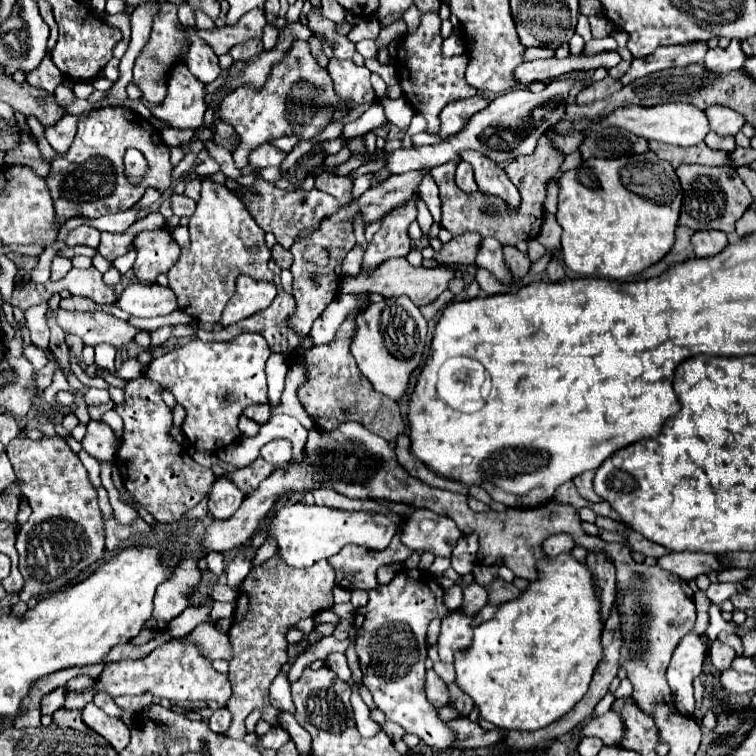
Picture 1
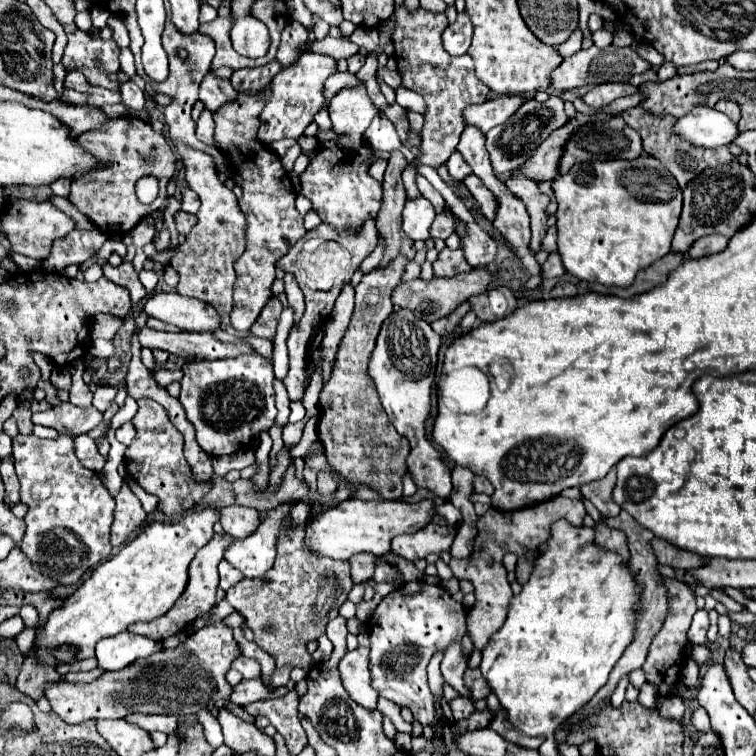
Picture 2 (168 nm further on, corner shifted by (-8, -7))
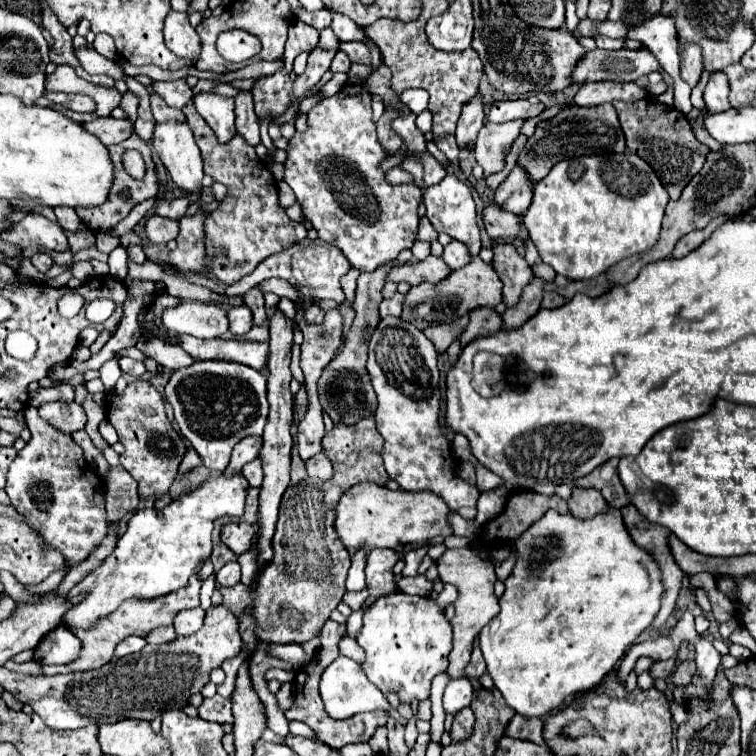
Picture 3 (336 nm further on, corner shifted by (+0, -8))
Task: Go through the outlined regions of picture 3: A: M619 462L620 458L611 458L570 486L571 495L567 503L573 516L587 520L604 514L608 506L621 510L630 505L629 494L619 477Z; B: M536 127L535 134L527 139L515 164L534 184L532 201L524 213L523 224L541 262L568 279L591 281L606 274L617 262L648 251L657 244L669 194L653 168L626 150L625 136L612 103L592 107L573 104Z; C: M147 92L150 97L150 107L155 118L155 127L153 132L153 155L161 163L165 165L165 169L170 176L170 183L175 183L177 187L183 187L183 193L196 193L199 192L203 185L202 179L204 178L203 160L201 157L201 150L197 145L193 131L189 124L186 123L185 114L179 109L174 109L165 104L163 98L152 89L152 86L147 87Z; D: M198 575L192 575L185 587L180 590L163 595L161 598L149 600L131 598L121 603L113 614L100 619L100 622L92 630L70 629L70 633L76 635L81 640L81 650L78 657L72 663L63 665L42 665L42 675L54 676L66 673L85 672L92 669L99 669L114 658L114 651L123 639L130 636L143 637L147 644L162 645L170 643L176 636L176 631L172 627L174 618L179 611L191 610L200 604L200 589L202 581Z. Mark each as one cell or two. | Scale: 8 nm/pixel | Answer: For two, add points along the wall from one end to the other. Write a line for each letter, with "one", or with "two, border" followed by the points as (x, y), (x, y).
A: two, border (573, 484), (583, 488), (595, 488), (608, 505)
B: two, border (625, 150), (604, 154), (576, 155), (559, 160), (544, 177), (534, 184)
C: two, border (156, 122), (166, 119), (185, 122)
D: two, border (171, 626), (158, 625), (144, 637)

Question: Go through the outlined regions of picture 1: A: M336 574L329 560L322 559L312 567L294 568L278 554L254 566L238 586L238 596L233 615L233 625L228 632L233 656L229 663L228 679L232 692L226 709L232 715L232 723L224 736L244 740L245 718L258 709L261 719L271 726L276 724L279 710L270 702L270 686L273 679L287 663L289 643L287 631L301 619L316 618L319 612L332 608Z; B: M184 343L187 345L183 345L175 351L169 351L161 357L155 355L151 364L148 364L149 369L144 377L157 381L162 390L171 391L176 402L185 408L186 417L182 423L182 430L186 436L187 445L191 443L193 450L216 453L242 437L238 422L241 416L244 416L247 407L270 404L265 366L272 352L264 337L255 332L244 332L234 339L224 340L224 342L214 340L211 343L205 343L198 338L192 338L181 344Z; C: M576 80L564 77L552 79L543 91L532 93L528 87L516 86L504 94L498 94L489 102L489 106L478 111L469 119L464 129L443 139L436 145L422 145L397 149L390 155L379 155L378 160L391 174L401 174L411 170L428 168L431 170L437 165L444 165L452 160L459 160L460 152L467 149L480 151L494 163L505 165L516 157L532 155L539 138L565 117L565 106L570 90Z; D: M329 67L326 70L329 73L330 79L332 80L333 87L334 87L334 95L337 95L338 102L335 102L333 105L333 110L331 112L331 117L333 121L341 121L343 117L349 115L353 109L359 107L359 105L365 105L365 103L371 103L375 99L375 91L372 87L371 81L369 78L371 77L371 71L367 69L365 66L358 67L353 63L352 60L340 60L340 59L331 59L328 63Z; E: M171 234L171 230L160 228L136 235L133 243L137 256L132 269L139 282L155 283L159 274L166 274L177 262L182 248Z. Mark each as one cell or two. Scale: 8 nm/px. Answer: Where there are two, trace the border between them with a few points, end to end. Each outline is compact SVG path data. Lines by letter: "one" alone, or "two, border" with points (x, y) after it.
A: one
B: one
C: one
D: one
E: one

